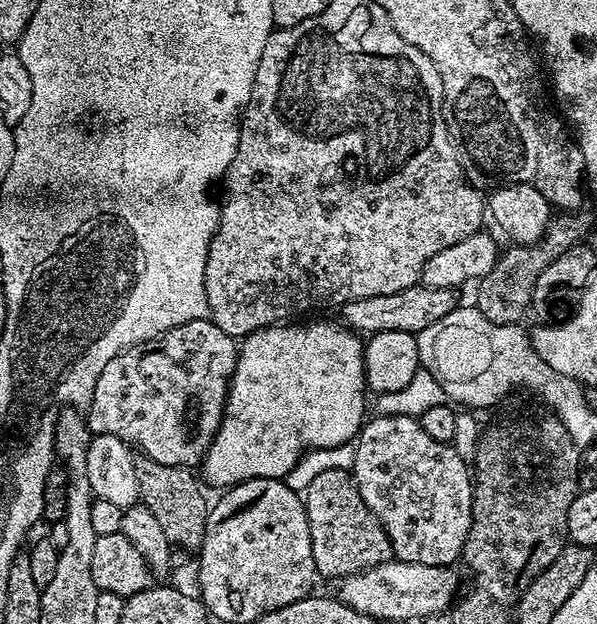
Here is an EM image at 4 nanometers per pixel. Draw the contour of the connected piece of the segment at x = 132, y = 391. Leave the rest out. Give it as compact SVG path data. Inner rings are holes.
M210 318L187 321L183 325L164 331L159 337L147 340L146 343L134 343L132 347L127 347L115 357L111 357L111 361L107 361L107 366L103 368L103 373L99 373L99 381L95 381L95 393L87 408L87 426L90 432L93 435L119 437L125 443L136 448L142 456L161 465L196 468L196 463L198 466L204 460L205 454L209 452L211 441L217 436L221 418L225 416L225 398L229 396L229 385L233 382L238 350L238 340L233 339L227 333L223 333L223 329L219 329L219 325L215 325Z

